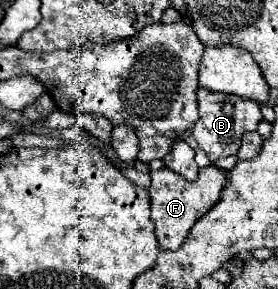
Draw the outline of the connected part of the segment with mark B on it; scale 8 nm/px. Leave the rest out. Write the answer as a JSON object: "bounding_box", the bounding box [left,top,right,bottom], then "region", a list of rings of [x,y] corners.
{"bounding_box":[192,88,262,162],"region":[[[198,88],[198,108],[200,108],[200,120],[194,124],[192,134],[198,142],[198,146],[208,154],[210,162],[236,154],[240,148],[242,136],[246,132],[256,130],[258,122],[262,120],[260,104],[256,100],[238,98],[234,94],[218,94],[218,92],[210,92],[206,88]]]}

